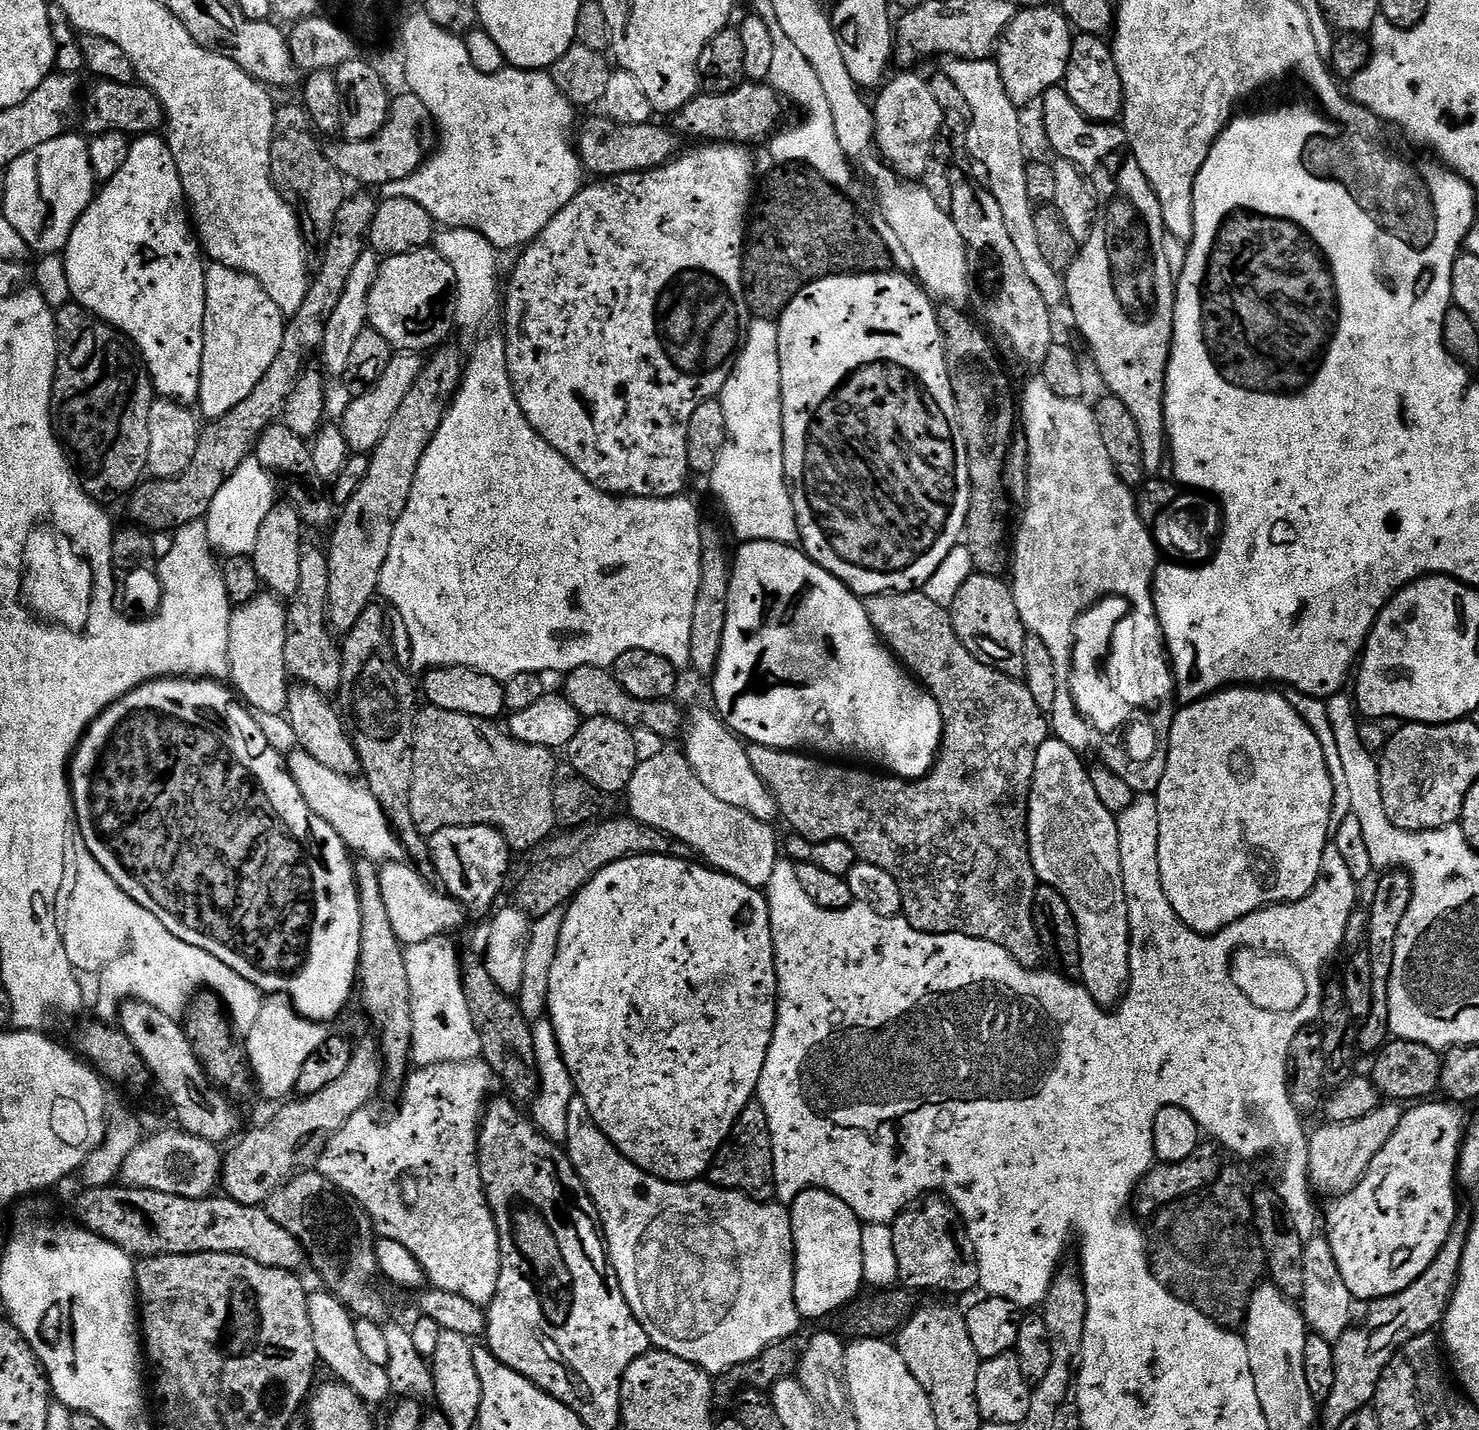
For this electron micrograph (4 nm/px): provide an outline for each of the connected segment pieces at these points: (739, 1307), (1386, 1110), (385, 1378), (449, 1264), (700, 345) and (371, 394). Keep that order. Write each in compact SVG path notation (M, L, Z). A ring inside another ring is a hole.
M576 1094L570 1102L567 1127L569 1132L566 1139L566 1151L600 1215L600 1227L608 1250L608 1258L612 1261L612 1268L618 1274L622 1294L626 1294L626 1302L630 1302L630 1310L634 1310L634 1314L640 1320L640 1325L646 1330L649 1341L659 1351L669 1352L678 1358L686 1358L686 1362L694 1362L710 1374L728 1371L731 1373L740 1365L758 1358L758 1354L765 1352L772 1344L793 1339L792 1335L799 1330L800 1324L802 1325L802 1317L794 1298L796 1247L792 1233L792 1213L785 1205L779 1202L756 1200L752 1196L746 1196L742 1192L731 1192L729 1188L720 1188L711 1182L659 1180L657 1176L643 1172L608 1141L604 1131L594 1122L590 1114L590 1106L586 1106L586 1102L579 1094Z
M1384 1102L1380 1107L1366 1114L1358 1122L1345 1124L1329 1123L1328 1132L1320 1128L1308 1136L1308 1175L1311 1183L1324 1192L1332 1192L1333 1197L1344 1196L1368 1173L1368 1167L1374 1162L1378 1150L1390 1142L1398 1122L1402 1122L1405 1109L1396 1102Z
M313 1291L308 1298L310 1310L310 1326L314 1326L314 1346L321 1365L324 1364L333 1372L335 1379L341 1384L350 1386L369 1405L377 1406L394 1391L394 1385L388 1369L370 1362L366 1354L358 1346L356 1320L345 1308L339 1295L331 1296L331 1291Z
M482 1058L431 1064L425 1068L409 1071L402 1084L404 1093L400 1096L400 1109L389 1120L384 1120L381 1124L371 1116L371 1111L365 1110L354 1114L354 1118L350 1118L350 1122L346 1122L346 1126L342 1126L342 1130L338 1130L338 1134L334 1134L330 1138L318 1165L318 1171L335 1188L339 1188L345 1197L351 1198L355 1203L364 1207L372 1217L381 1237L400 1242L402 1246L412 1252L424 1268L431 1287L450 1290L450 1294L462 1294L462 1298L470 1298L470 1302L481 1306L491 1304L494 1294L498 1290L498 1274L500 1273L500 1235L496 1229L496 1219L492 1216L492 1208L488 1205L488 1193L480 1177L480 1157L478 1155L481 1120L486 1107L485 1101L490 1096L488 1091L491 1090L492 1084L494 1085L493 1070Z
M704 142L699 146L692 147L696 148L690 149L689 152L681 151L679 155L669 160L661 168L652 168L649 172L624 172L621 176L610 176L601 179L599 182L592 182L596 184L589 183L581 188L578 195L542 230L542 234L538 234L535 240L519 253L519 256L521 255L520 261L517 262L512 277L509 280L507 277L506 280L506 295L502 300L502 320L504 316L505 324L505 328L502 328L502 339L506 346L508 373L526 418L530 422L530 426L534 426L534 430L539 436L546 442L550 442L550 446L554 446L554 450L558 450L558 454L562 454L572 463L578 470L578 474L585 476L596 488L600 488L603 492L611 492L614 496L654 496L663 498L666 496L679 496L685 491L683 489L684 483L687 482L688 476L690 477L688 466L688 427L690 426L690 418L694 414L694 410L698 410L698 406L702 406L702 402L719 397L720 391L726 386L726 378L730 378L730 374L738 362L740 352L744 348L744 338L747 336L754 319L744 293L744 245L746 243L746 229L750 223L750 209L754 204L754 185L757 183L756 168L752 165L751 154L748 153L751 151L745 145L733 142Z
M415 352L393 355L390 366L386 366L384 377L373 388L367 388L361 396L352 396L349 399L342 429L348 447L353 453L370 454L378 446L378 442L382 442L390 422L394 422L394 414L398 414L398 408L406 402L410 390L414 390L414 382L418 382L424 366L425 361Z

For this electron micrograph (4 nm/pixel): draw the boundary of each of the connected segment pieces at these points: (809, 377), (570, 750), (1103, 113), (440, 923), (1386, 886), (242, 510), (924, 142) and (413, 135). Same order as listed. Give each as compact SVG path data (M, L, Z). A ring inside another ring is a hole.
M896 271L862 272L816 280L792 299L776 324L782 382L784 473L792 492L802 548L814 563L834 574L834 578L838 578L861 598L883 596L886 592L914 592L923 589L934 570L938 570L938 566L946 562L950 550L961 543L970 510L970 466L966 454L966 438L962 434L952 379L948 373L944 335L936 317L937 305L919 280Z
M590 716L581 723L578 734L568 743L566 749L567 763L586 782L590 782L603 794L609 792L623 793L627 789L630 778L634 778L636 765L640 763L638 754L634 754L633 729L622 722L614 722L614 718Z
M1080 34L1073 39L1062 86L1070 94L1074 106L1078 106L1078 110L1089 120L1112 122L1124 111L1122 78L1114 62L1111 43L1104 36Z
M388 862L380 868L382 882L382 898L386 901L386 911L390 914L390 922L394 926L394 934L398 934L401 944L407 946L426 942L426 938L452 934L455 928L464 924L466 909L452 895L438 890L435 892L408 862Z
M1388 870L1376 884L1376 893L1372 896L1372 910L1366 919L1366 951L1372 957L1372 993L1376 1003L1372 1005L1372 1013L1364 1021L1364 1029L1360 1032L1358 1048L1361 1053L1379 1053L1390 1040L1388 1026L1388 982L1395 966L1395 944L1402 920L1410 909L1412 900L1412 877L1403 870Z
M255 458L244 460L242 466L238 466L238 470L230 474L226 486L222 486L222 490L218 490L218 495L214 497L214 502L210 502L206 517L213 553L221 557L224 555L224 558L251 557L258 542L258 532L262 530L262 522L266 522L266 514L270 514L272 505L278 500L272 483L273 477Z
M904 70L899 73L901 76L894 77L895 75L893 75L879 89L878 95L880 97L874 100L874 111L876 113L875 147L878 149L881 157L885 161L890 162L892 167L904 178L923 177L938 143L936 135L939 134L940 127L943 126L944 119L946 119L944 108L938 106L938 98L934 98L934 90L931 83L927 79L923 80L922 77L915 76L914 73L915 71L912 70Z
M407 90L401 96L393 95L388 109L388 121L382 130L365 140L348 140L344 144L328 144L330 162L349 181L368 190L383 190L387 184L410 178L424 165L438 144L436 119L426 110L426 102Z

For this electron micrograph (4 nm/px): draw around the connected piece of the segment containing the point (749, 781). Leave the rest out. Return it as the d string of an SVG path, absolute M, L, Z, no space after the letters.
M694 708L687 713L686 735L683 740L682 751L694 774L698 774L702 786L706 786L714 798L719 798L729 806L738 806L738 810L746 810L746 814L758 818L763 824L775 825L781 819L780 806L774 794L758 776L754 766L750 766L745 741L713 709Z

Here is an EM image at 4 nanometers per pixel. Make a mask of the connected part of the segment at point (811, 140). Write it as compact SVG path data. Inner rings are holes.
M781 37L775 44L775 56L773 57L773 65L770 66L770 74L767 81L769 85L780 93L787 101L792 100L796 105L800 106L804 111L804 118L799 122L798 126L790 127L787 132L785 130L775 133L770 140L770 154L776 160L774 161L780 166L798 165L814 169L817 175L822 175L833 186L840 186L843 180L848 180L852 176L850 162L842 150L841 143L838 142L838 134L835 133L834 114L831 113L830 102L827 101L825 90L822 88L822 82L818 81L818 74L815 73L813 66L809 64L805 56L799 51L798 46L794 46L789 39Z

